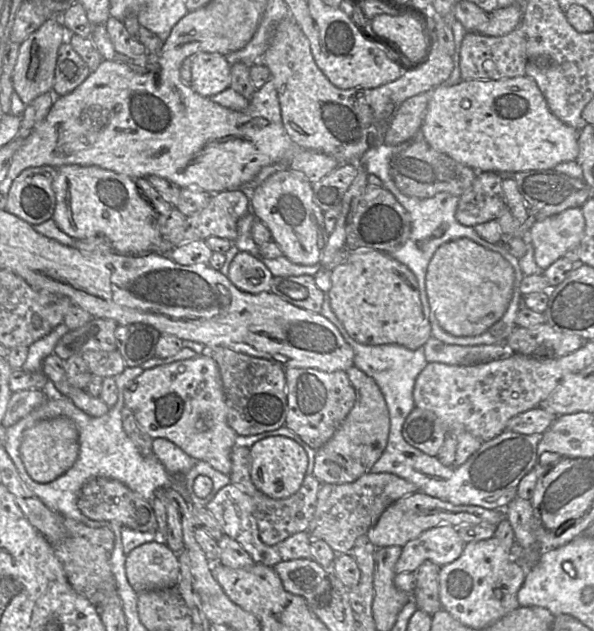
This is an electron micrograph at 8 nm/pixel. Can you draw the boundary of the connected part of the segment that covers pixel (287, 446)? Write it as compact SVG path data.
M271 436L250 447L250 476L253 484L272 498L288 498L297 492L307 474L308 456L294 440L285 436Z

